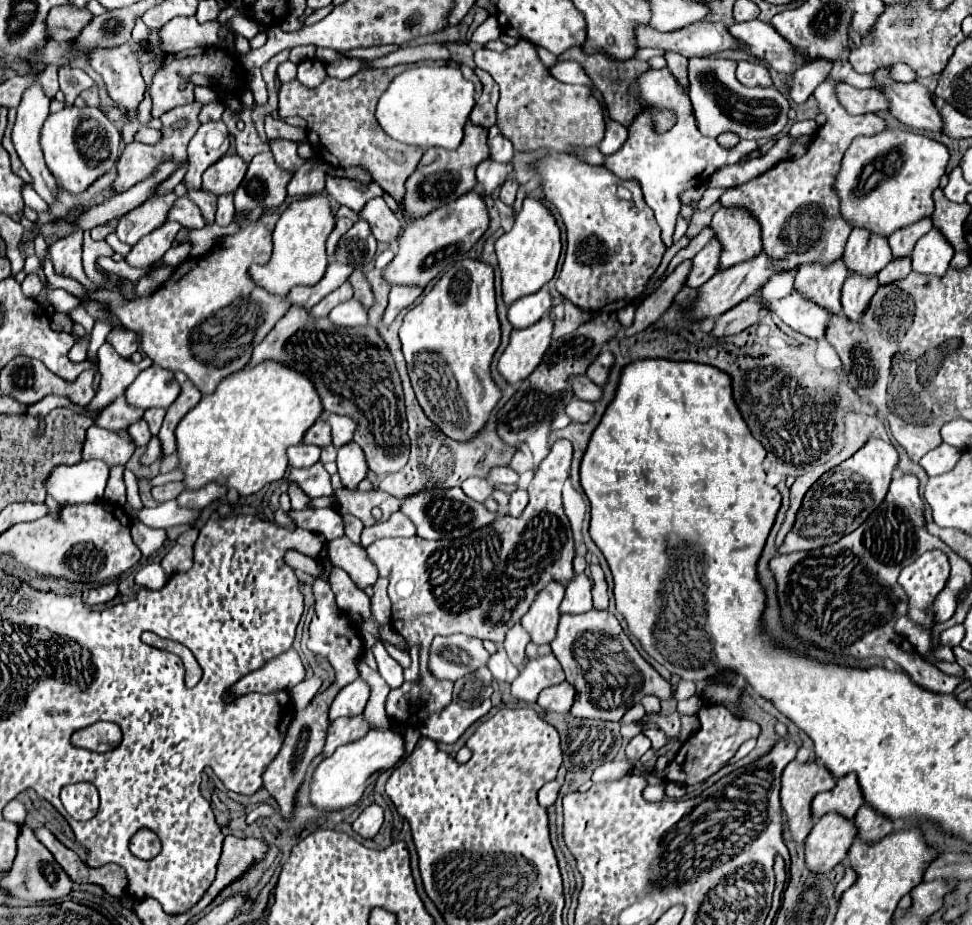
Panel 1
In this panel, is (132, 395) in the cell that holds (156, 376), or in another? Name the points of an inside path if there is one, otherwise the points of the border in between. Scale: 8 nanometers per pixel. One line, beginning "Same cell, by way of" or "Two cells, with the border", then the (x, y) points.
Same cell, by way of (143, 393)

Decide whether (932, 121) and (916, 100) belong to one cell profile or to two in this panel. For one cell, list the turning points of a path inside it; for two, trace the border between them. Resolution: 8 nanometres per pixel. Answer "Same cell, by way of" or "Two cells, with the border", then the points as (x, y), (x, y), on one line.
Same cell, by way of (934, 119)

